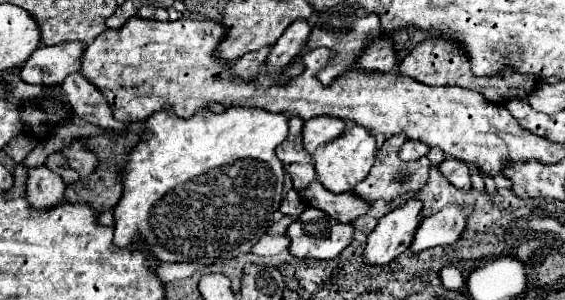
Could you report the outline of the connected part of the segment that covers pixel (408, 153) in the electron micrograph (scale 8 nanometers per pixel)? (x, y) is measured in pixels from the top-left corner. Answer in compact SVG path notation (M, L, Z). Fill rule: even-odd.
M406 141L404 145L402 145L402 149L400 149L400 157L404 159L404 161L412 161L412 159L420 159L420 157L424 157L426 153L428 153L428 145L426 143L422 143L422 141Z

